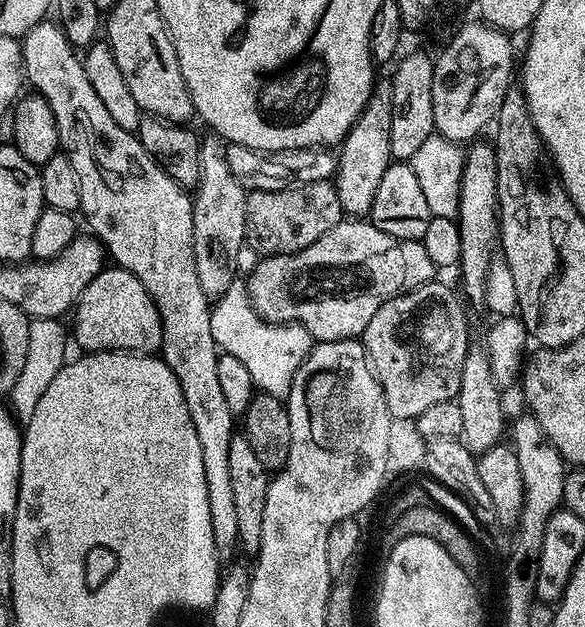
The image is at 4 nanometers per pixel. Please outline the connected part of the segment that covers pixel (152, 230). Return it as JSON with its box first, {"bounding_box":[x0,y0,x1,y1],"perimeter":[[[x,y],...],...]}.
{"bounding_box":[21,20,240,559],"perimeter":[[[43,20],[37,22],[21,39],[21,43],[22,69],[25,81],[29,85],[31,82],[34,85],[31,87],[33,87],[38,95],[44,100],[48,100],[48,108],[52,108],[52,116],[56,116],[56,132],[58,133],[58,141],[61,149],[72,160],[72,168],[76,168],[76,176],[80,176],[80,196],[82,197],[80,210],[81,213],[86,213],[86,222],[90,225],[89,233],[102,243],[112,262],[114,258],[113,265],[115,267],[132,272],[132,276],[136,276],[136,280],[140,280],[140,284],[144,284],[148,296],[152,296],[152,300],[160,312],[160,320],[162,321],[162,348],[160,357],[163,362],[168,364],[168,368],[172,368],[176,380],[180,380],[180,388],[184,392],[184,404],[188,404],[188,416],[192,416],[192,424],[196,424],[196,436],[200,436],[200,456],[204,456],[204,484],[208,484],[208,512],[212,515],[212,540],[214,541],[214,547],[218,549],[219,559],[233,559],[235,557],[234,549],[237,551],[240,543],[238,541],[238,529],[236,528],[236,503],[234,494],[232,493],[230,469],[228,468],[228,447],[232,444],[234,437],[236,437],[236,430],[234,430],[236,416],[232,412],[228,412],[228,404],[224,401],[224,396],[220,389],[220,380],[217,379],[216,364],[218,363],[220,351],[217,344],[212,340],[212,332],[216,328],[216,322],[213,322],[215,319],[212,317],[212,302],[211,299],[206,297],[204,289],[200,288],[200,284],[197,282],[196,256],[193,255],[194,203],[191,195],[178,185],[175,178],[168,176],[165,170],[150,157],[149,152],[145,150],[141,142],[138,141],[137,137],[131,131],[120,128],[120,124],[116,124],[116,120],[112,120],[112,116],[108,116],[108,108],[104,108],[104,103],[100,101],[100,96],[96,96],[96,91],[92,89],[92,84],[88,81],[88,72],[82,66],[82,58],[79,55],[74,55],[77,54],[75,47],[70,45],[70,41],[64,36],[61,25],[57,21]]]}

